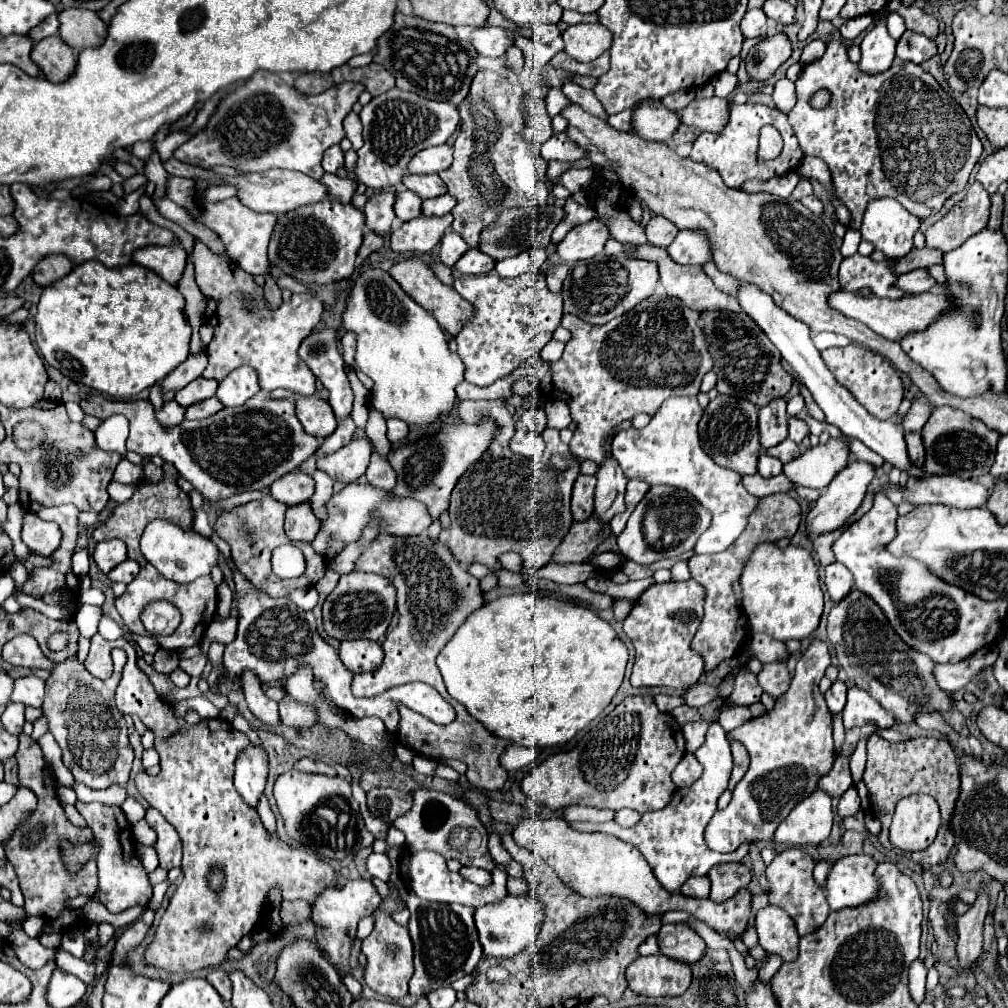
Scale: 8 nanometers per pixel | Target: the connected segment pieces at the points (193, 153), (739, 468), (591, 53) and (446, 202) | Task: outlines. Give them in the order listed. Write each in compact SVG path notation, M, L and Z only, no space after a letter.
M256 71L218 103L204 129L194 139L180 145L174 157L204 169L226 165L250 173L280 167L320 179L324 175L320 165L322 155L328 147L344 139L342 121L352 111L362 91L364 85L360 83L340 83L320 95L304 95L286 85L276 73Z
M718 395L704 411L700 421L700 443L702 449L722 467L728 467L740 475L754 475L760 441L758 441L758 409L750 401Z
M602 23L570 25L564 33L564 51L576 61L594 61L612 45L612 31Z
M448 193L440 195L440 197L434 197L434 199L426 199L422 203L422 215L428 215L428 217L436 215L436 217L440 217L440 215L450 213L454 205L456 205L456 199L452 195L448 195Z

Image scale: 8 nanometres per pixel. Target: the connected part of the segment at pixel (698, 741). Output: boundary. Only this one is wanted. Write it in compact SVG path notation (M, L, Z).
M698 721L698 723L686 723L682 727L684 731L684 737L686 737L686 747L690 753L694 753L702 743L704 743L704 737L706 737L706 729L708 729L708 721Z

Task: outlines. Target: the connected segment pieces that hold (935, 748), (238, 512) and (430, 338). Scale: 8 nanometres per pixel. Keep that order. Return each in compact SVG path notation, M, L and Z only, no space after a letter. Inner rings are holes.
M870 735L864 783L870 791L872 811L876 813L876 817L882 823L882 833L878 835L878 841L888 851L894 849L894 845L888 839L888 831L890 831L892 813L894 813L896 803L900 799L908 797L908 795L914 795L914 793L932 795L936 799L936 803L940 805L942 827L940 827L938 837L934 839L934 843L930 847L926 847L924 851L908 853L908 857L912 861L916 861L918 865L936 865L936 863L946 861L948 853L956 845L956 837L948 829L948 823L950 823L950 817L952 817L952 811L954 811L954 805L956 805L956 797L960 793L960 771L956 771L956 753L946 739L920 737L920 739L910 739L910 741L892 745L878 735Z
M266 495L264 499L260 499L260 501L250 501L250 503L242 505L242 507L238 507L238 509L234 509L234 511L228 513L228 515L216 517L216 521L214 521L216 535L222 537L222 539L230 545L232 557L234 557L236 565L240 565L240 571L242 571L256 587L262 587L262 589L264 589L268 595L272 595L272 597L288 597L290 591L294 591L294 589L298 589L298 587L312 587L312 585L316 585L316 583L324 577L324 557L318 555L318 553L312 549L310 543L304 545L304 543L290 541L290 539L286 537L286 533L284 533L284 513L286 513L286 509L288 509L288 507L286 507L284 503L280 503L280 501L272 499L270 495ZM240 527L248 527L250 533L254 533L254 535L250 535L250 539L244 537L244 541L242 541L242 539L236 541L234 535L244 533ZM284 543L294 543L294 545L300 547L300 551L304 553L308 567L306 567L306 573L304 573L302 577L296 577L296 579L280 579L280 577L276 577L276 575L272 573L270 555L272 555L272 551L274 551L278 545L284 545Z
M366 269L358 275L346 299L342 327L350 333L356 333L356 367L372 377L374 389L370 391L370 407L378 409L386 419L398 417L408 425L428 425L454 407L454 389L460 381L464 381L464 363L448 349L448 341L436 319L416 301L412 301L412 297L404 293L404 289L390 277L388 271Z

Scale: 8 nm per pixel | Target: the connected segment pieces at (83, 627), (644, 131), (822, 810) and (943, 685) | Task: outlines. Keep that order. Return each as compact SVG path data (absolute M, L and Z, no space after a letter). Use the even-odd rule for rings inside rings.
M82 604L82 607L75 614L74 618L74 622L78 626L82 637L91 639L97 633L102 613L102 607L100 606Z
M644 101L632 117L632 125L636 133L650 141L666 143L672 139L674 131L680 125L680 117L676 111L666 109L660 101Z
M816 789L808 799L800 801L796 809L780 823L774 833L776 843L782 845L818 845L822 843L832 829L832 805L828 793Z
M990 647L989 649L982 649L980 653L974 653L968 661L962 661L962 663L956 663L956 665L936 665L934 667L936 683L946 693L962 689L968 681L978 679L984 669L992 667L998 654L997 647Z

